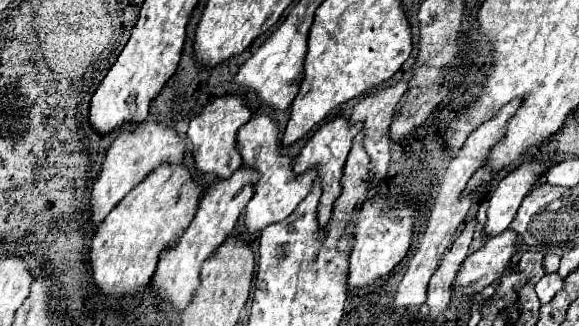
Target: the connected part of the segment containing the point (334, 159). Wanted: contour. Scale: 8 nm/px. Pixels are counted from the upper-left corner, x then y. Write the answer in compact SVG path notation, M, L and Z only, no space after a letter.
M335 117L331 121L325 121L317 131L315 135L307 141L307 145L303 147L303 151L299 153L295 165L293 165L293 171L295 175L303 175L305 171L317 171L317 177L321 179L321 199L319 199L319 207L317 207L317 221L319 221L319 229L323 231L331 219L331 205L333 201L339 197L341 193L341 185L339 185L339 179L341 179L341 171L343 171L343 165L347 161L347 155L351 151L351 145L353 145L353 137L361 131L359 125L349 125L349 121L345 117Z

